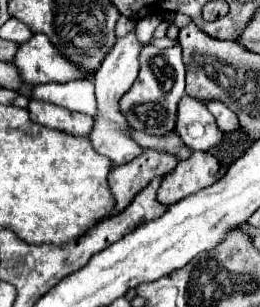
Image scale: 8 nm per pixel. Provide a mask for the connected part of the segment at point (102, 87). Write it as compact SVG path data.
M134 31L128 33L126 37L118 37L116 45L112 47L112 51L106 55L106 59L102 61L98 73L94 75L94 81L96 81L96 105L98 105L98 115L94 117L94 127L90 131L90 141L92 141L92 147L110 159L110 163L114 167L118 165L126 165L130 163L132 159L136 159L144 149L128 135L130 133L130 123L126 123L126 117L122 115L118 103L122 99L122 95L132 87L132 83L136 81L138 77L138 69L140 69L140 63L138 63L138 55L140 55L140 49L142 49L142 43L136 39Z

